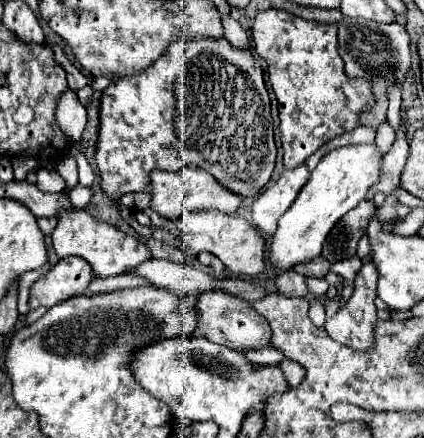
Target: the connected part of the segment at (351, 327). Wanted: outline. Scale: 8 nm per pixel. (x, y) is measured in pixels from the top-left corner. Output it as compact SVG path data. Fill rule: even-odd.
M364 264L360 268L360 272L356 274L352 298L340 308L340 312L336 316L328 318L326 324L324 324L326 332L330 334L330 338L334 338L334 340L338 340L344 346L350 346L354 350L370 350L374 346L374 326L378 322L376 306L374 306L374 300L376 300L376 280L378 280L376 266L374 264Z

